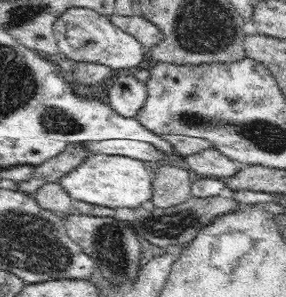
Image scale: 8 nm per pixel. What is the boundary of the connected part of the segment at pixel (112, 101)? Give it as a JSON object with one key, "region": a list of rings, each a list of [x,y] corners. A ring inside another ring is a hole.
{"region":[[[122,76],[109,92],[109,106],[119,115],[135,118],[147,97],[146,83]]]}

